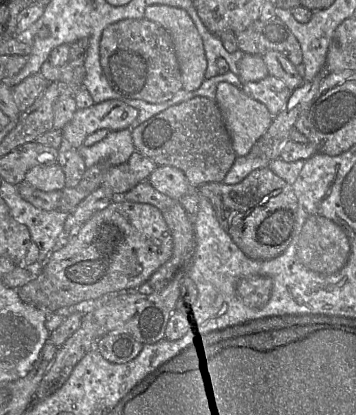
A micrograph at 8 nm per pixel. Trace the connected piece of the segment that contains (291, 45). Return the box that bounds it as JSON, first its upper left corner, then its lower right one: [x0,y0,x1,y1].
[236,16,302,66]

